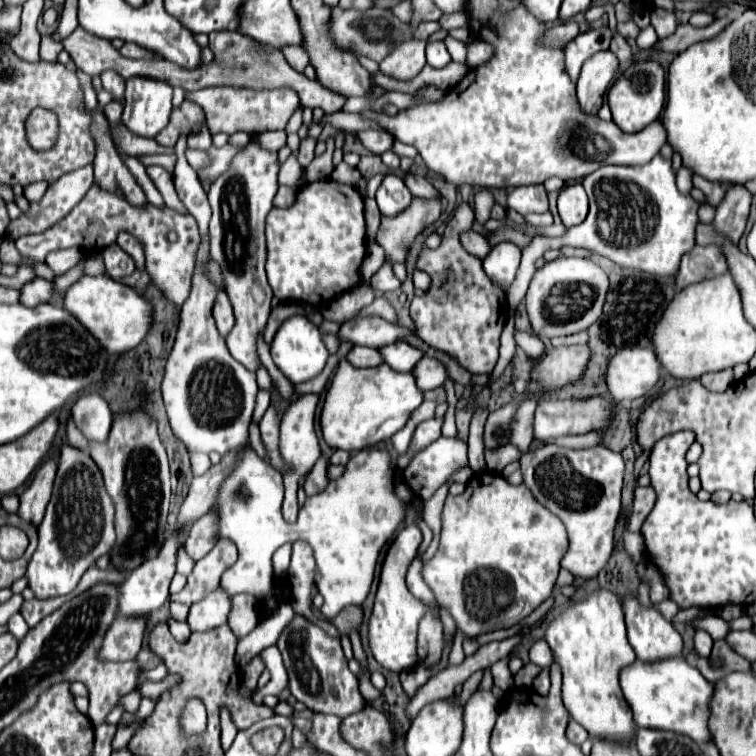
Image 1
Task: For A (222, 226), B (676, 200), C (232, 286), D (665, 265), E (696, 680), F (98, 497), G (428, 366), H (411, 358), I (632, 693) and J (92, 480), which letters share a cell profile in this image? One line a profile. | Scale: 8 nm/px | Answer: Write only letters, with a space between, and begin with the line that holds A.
A C
B D
E I
F J
G
H

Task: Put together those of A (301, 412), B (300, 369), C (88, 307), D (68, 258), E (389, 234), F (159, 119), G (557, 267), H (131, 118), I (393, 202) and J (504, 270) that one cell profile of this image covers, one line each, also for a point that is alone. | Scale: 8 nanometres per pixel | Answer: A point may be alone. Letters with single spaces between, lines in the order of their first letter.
A
B
C
D
E
F H
G
I
J

